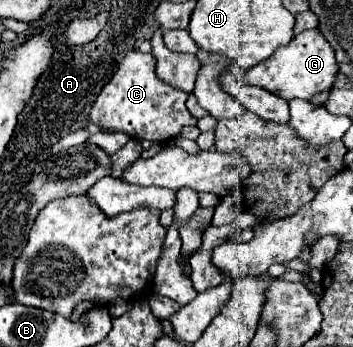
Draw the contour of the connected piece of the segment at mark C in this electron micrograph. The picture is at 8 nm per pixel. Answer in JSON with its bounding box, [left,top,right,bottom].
[90,51,198,143]

